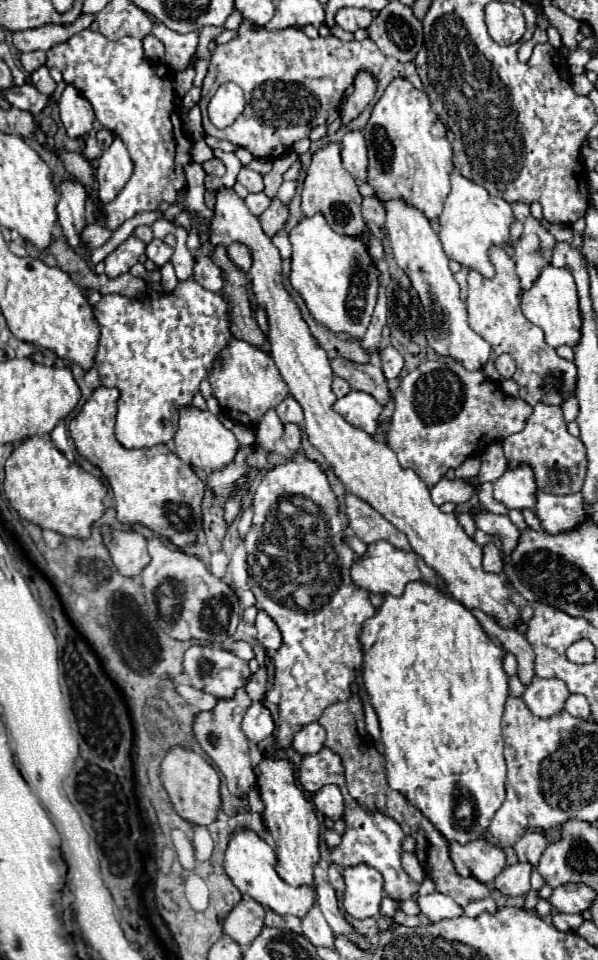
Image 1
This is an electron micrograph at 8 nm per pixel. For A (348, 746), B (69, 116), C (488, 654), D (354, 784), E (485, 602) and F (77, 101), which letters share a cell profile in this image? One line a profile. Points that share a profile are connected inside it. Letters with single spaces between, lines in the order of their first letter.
A D
B F
C
E

